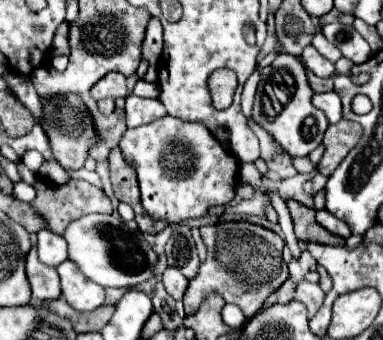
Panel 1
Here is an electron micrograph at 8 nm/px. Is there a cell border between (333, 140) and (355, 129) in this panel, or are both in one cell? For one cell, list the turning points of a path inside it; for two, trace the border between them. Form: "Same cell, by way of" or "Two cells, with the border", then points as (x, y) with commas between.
Same cell, by way of (345, 137)

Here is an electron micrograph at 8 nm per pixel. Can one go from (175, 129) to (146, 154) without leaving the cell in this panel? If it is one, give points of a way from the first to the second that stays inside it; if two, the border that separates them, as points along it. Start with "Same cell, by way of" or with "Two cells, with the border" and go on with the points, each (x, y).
Same cell, by way of (160, 144)

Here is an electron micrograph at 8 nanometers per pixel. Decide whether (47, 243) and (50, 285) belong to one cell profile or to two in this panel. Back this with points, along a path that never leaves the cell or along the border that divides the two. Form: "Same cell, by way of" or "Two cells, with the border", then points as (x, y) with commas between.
Two cells, with the border (36, 247), (38, 259), (45, 266), (57, 268)

